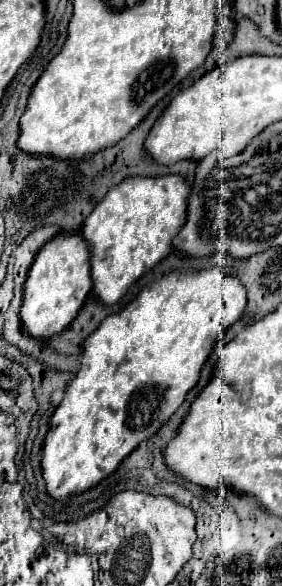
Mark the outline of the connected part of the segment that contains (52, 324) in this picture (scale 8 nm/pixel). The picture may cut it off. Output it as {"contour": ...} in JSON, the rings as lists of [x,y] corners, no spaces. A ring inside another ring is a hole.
{"contour":[[[56,235],[36,255],[24,283],[24,299],[20,307],[20,321],[24,331],[34,339],[50,339],[62,333],[78,315],[82,303],[92,289],[90,277],[90,249],[82,235]]]}

